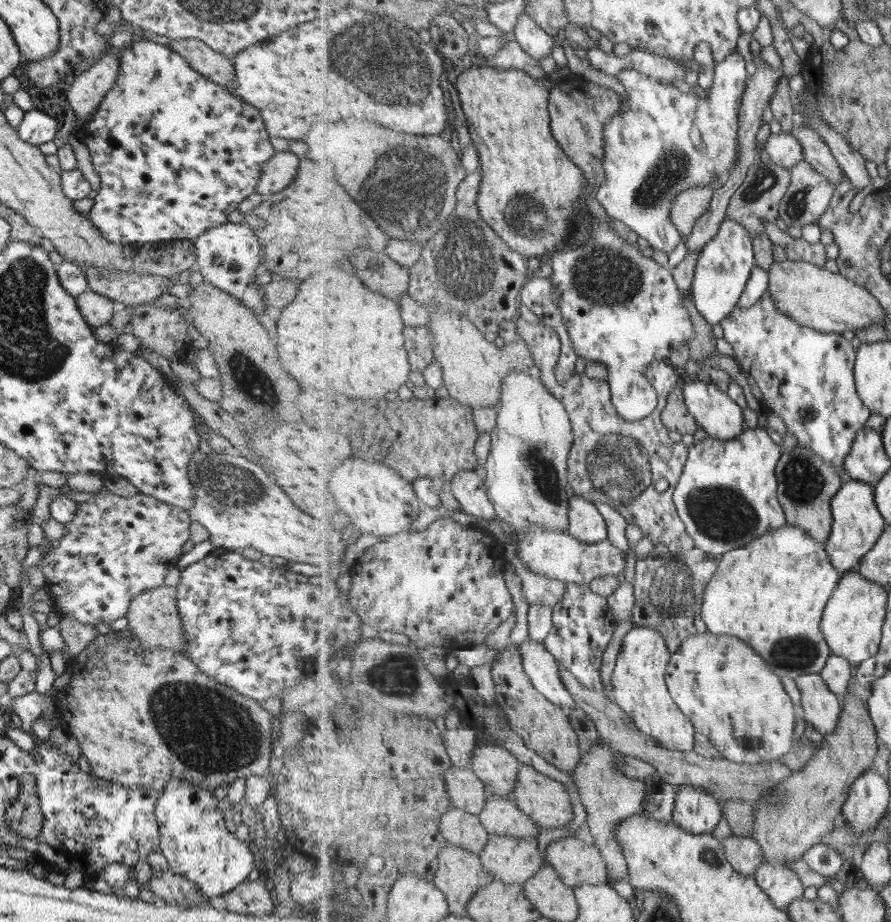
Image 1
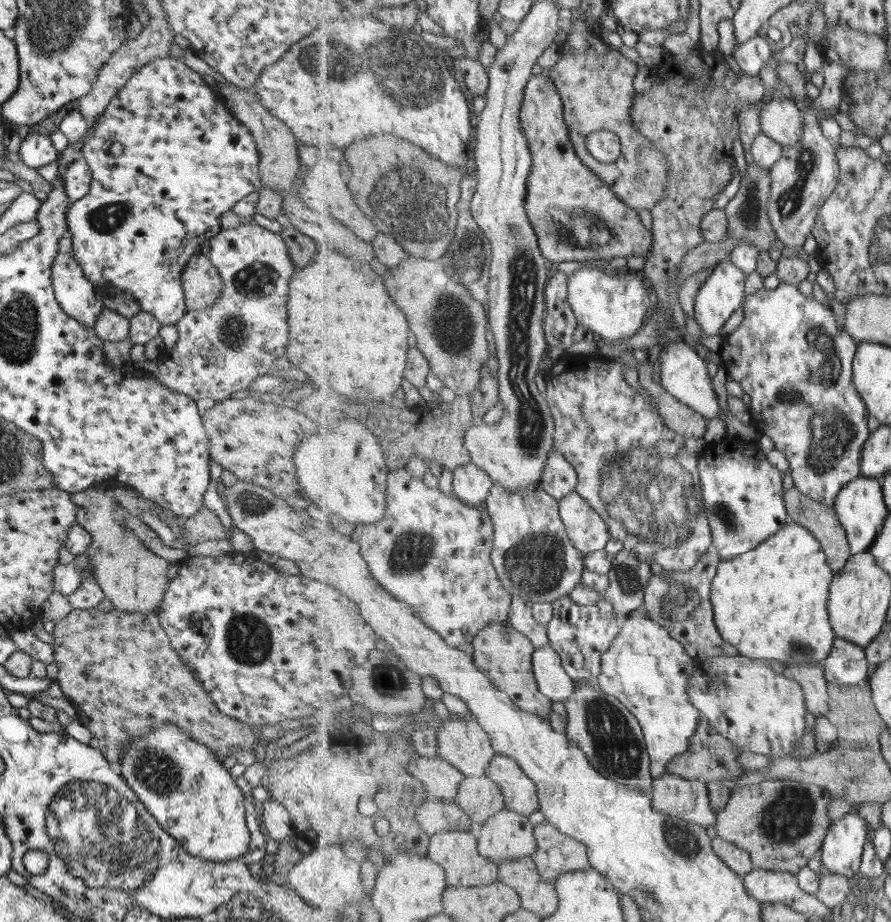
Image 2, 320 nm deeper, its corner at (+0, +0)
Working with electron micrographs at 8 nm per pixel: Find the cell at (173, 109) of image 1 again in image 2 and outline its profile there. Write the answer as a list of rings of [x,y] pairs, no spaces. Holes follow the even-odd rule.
[[[169,56],[154,58],[151,62],[137,68],[119,89],[119,92],[111,98],[105,111],[91,121],[93,123],[87,131],[81,154],[91,171],[90,185],[85,196],[71,201],[69,208],[64,212],[66,228],[71,233],[71,255],[78,262],[84,277],[95,287],[101,288],[102,284],[110,284],[114,288],[124,290],[137,302],[141,311],[155,317],[160,325],[175,327],[175,324],[186,312],[180,274],[188,258],[196,251],[198,245],[208,242],[212,236],[222,230],[218,221],[221,214],[229,211],[238,200],[249,193],[258,191],[263,186],[258,173],[259,157],[254,138],[225,108],[219,96],[202,81],[199,74]]]

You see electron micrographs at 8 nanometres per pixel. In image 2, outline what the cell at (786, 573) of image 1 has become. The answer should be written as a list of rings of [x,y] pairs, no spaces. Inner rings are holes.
[[[789,522],[749,553],[721,562],[710,594],[716,625],[743,656],[779,660],[785,666],[823,662],[837,637],[828,609],[834,576],[814,533]]]

